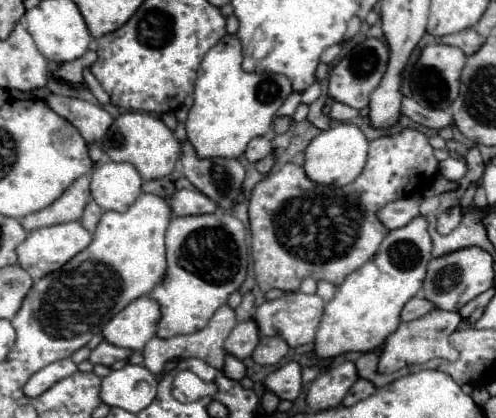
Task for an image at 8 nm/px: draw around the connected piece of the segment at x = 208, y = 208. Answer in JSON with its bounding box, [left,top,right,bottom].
[171,190,217,216]

